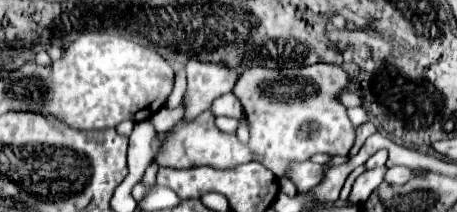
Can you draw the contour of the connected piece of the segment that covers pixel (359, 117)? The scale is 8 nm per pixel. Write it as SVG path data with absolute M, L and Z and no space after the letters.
M348 108L348 118L354 126L362 126L370 120L370 114L364 108Z

